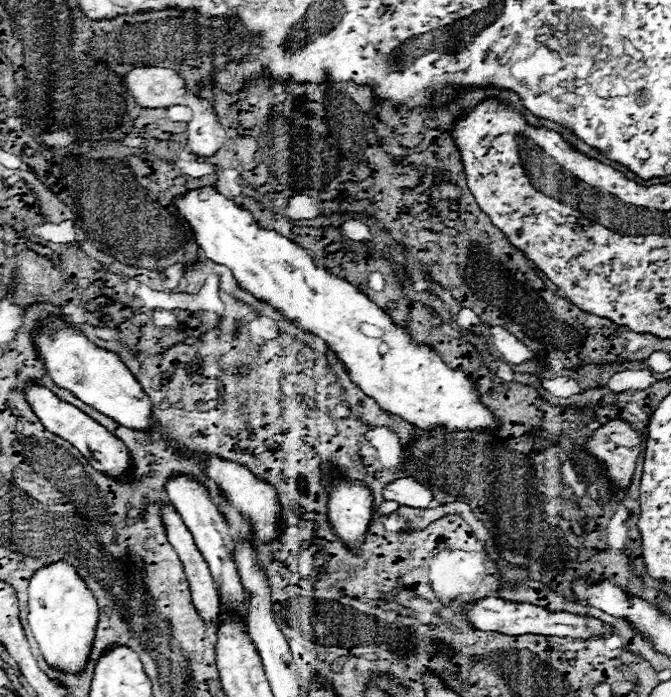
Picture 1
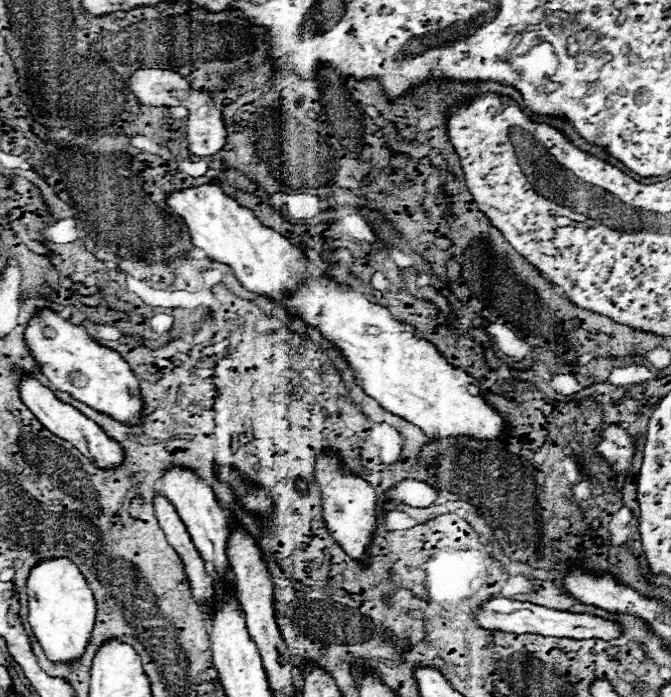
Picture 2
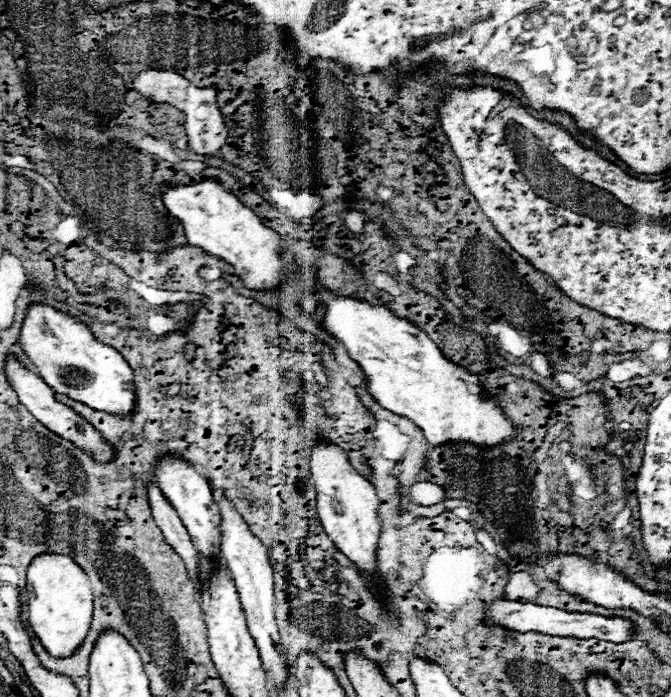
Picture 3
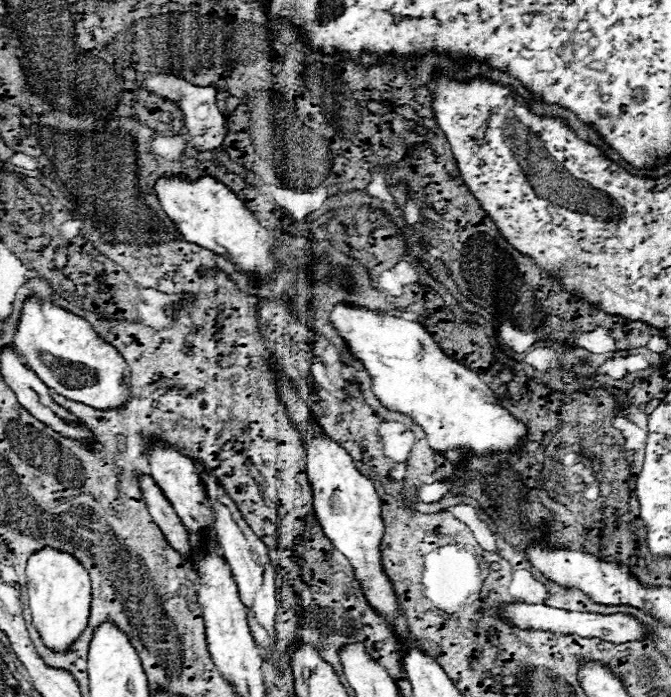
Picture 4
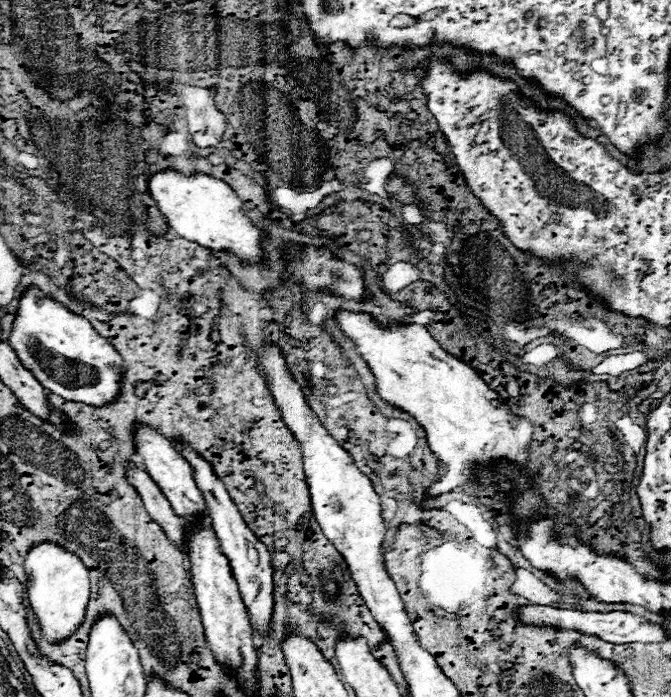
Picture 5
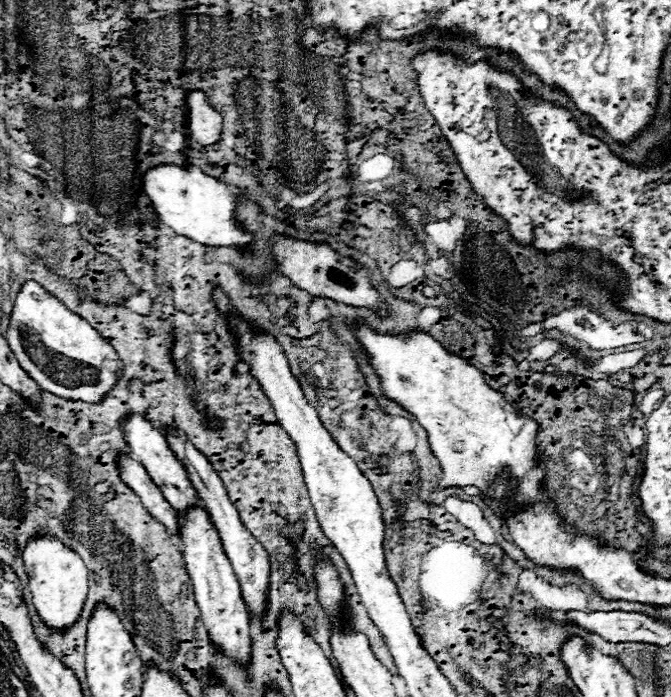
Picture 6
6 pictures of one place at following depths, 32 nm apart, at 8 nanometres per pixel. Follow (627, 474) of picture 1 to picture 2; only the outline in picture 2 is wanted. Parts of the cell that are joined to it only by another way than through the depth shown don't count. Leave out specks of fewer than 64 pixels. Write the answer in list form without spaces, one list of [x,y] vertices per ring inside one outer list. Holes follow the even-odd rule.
[[[610,426],[604,430],[604,440],[596,446],[596,452],[600,452],[602,456],[606,456],[610,462],[614,462],[614,468],[618,472],[628,472],[632,466],[632,456],[634,456],[634,438],[618,428],[618,426]]]

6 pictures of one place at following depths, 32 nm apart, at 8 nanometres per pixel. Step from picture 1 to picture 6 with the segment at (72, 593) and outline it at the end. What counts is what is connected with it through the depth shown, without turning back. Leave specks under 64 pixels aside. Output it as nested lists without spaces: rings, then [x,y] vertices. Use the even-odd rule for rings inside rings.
[[[56,536],[30,538],[24,548],[24,566],[30,580],[32,602],[38,616],[48,626],[72,626],[82,612],[84,598],[88,594],[88,570],[82,558],[62,544]]]

